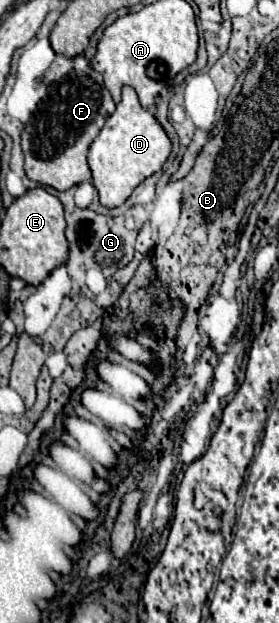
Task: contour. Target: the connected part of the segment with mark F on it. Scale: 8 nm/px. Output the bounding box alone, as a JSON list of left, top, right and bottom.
[22,68,116,192]

